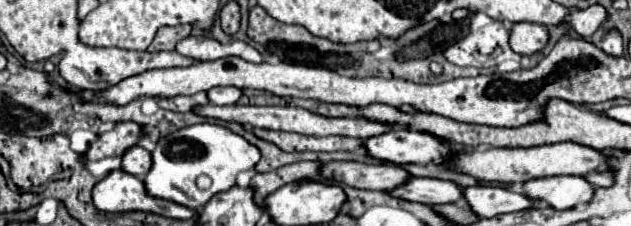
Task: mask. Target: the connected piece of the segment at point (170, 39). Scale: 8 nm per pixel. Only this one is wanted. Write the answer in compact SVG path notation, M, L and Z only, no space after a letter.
M185 24L185 26L167 26L167 28L161 28L157 34L155 34L155 40L151 42L151 46L147 48L149 52L159 52L159 50L175 50L177 42L187 38L191 32L191 26Z

